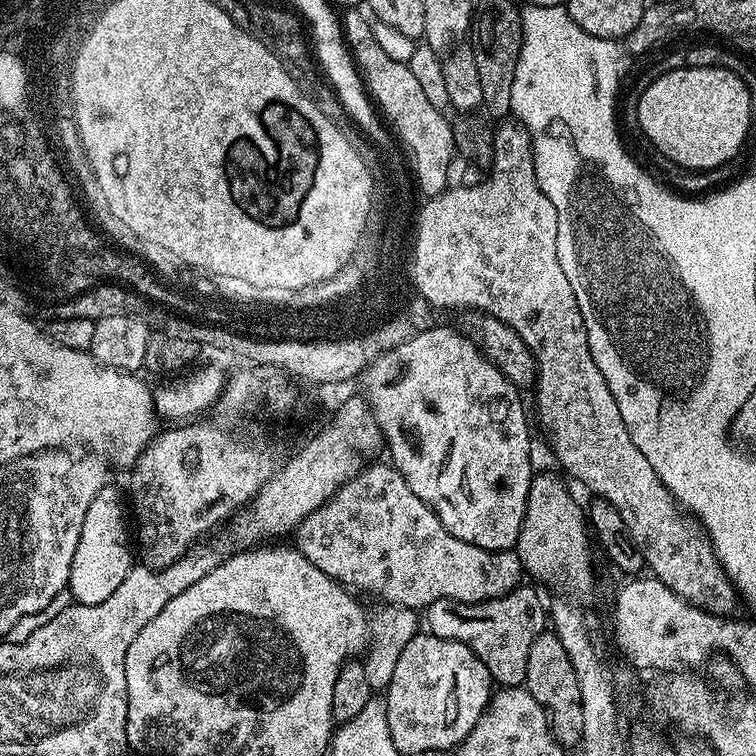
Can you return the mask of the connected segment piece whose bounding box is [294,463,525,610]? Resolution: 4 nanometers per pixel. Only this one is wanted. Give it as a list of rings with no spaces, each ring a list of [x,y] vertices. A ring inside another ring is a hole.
[[[369,463],[353,480],[346,481],[324,505],[309,514],[295,529],[296,551],[336,583],[352,590],[361,588],[364,592],[373,592],[384,599],[385,605],[413,610],[427,609],[435,600],[477,604],[505,596],[521,587],[520,576],[523,577],[525,571],[519,552],[491,552],[482,546],[462,542],[462,538],[454,538],[454,534],[442,526],[438,514],[434,514],[434,510],[430,510],[414,490],[410,490],[395,467],[385,464]]]

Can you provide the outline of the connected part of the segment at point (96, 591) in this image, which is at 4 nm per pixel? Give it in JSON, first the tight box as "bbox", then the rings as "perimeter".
{"bbox":[67,486,134,604],"perimeter":[[[106,486],[97,494],[94,502],[90,502],[90,510],[86,510],[86,522],[82,522],[82,534],[78,534],[78,550],[74,550],[67,586],[67,591],[72,592],[71,599],[77,604],[106,602],[106,598],[110,598],[110,594],[122,586],[122,578],[126,578],[126,574],[134,567],[130,520],[125,505],[123,508],[119,500],[120,496],[112,486]]]}

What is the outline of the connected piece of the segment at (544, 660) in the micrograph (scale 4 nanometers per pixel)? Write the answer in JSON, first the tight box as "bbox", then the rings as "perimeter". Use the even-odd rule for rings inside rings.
{"bbox":[523,630,584,750],"perimeter":[[[545,630],[534,638],[534,646],[530,646],[530,658],[526,660],[523,687],[544,707],[557,742],[568,750],[575,744],[577,747],[584,739],[582,694],[578,690],[578,674],[574,674],[570,654],[566,654],[566,646],[562,646],[555,631]]]}

